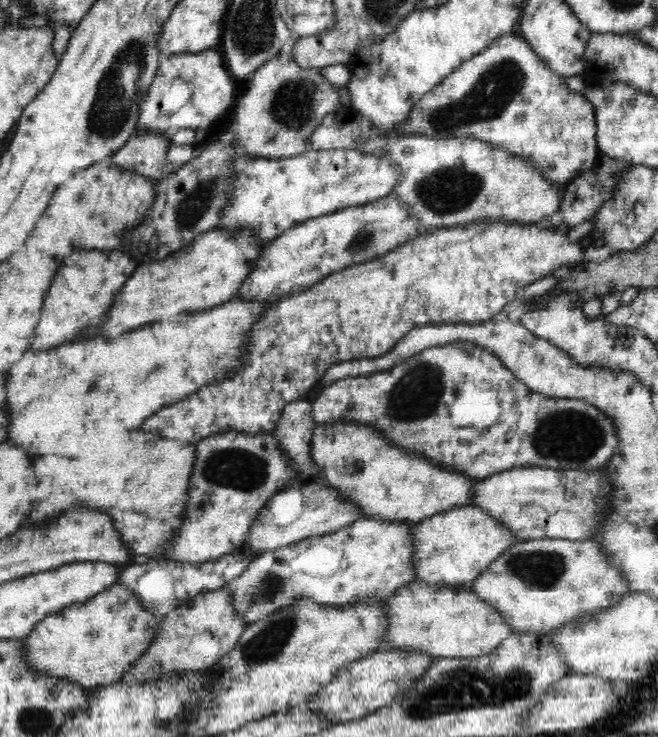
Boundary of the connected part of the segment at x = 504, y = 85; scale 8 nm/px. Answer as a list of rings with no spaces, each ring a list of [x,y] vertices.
[[[506,34],[495,40],[486,50],[463,62],[452,74],[449,74],[441,84],[430,93],[424,94],[421,100],[414,102],[406,120],[400,122],[397,130],[383,132],[366,116],[356,109],[344,115],[344,110],[337,110],[324,117],[310,136],[310,149],[359,149],[362,143],[371,138],[386,138],[390,136],[422,135],[426,138],[448,139],[470,136],[489,141],[494,146],[506,148],[522,157],[530,157],[554,184],[567,186],[580,176],[582,172],[590,170],[596,162],[599,148],[597,145],[597,112],[594,105],[581,92],[571,91],[566,87],[564,77],[556,74],[536,54],[536,51],[524,40],[523,36]]]

